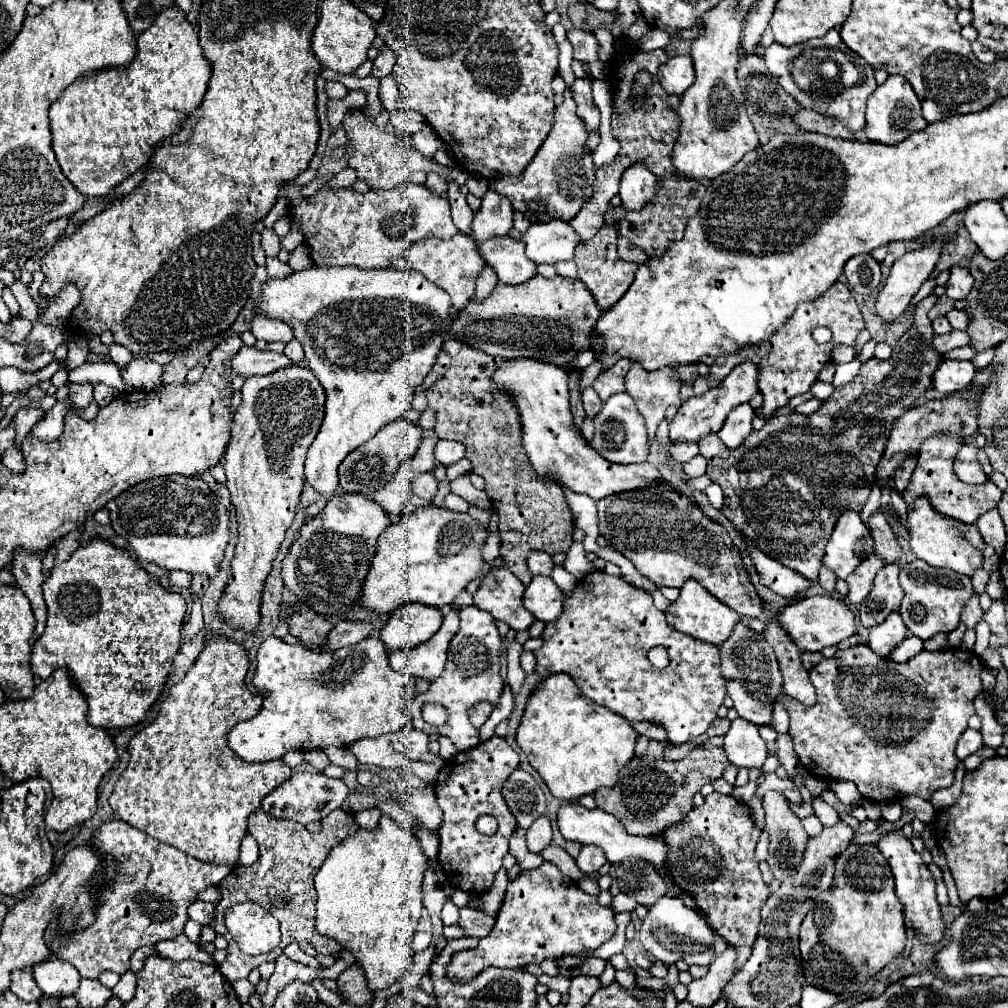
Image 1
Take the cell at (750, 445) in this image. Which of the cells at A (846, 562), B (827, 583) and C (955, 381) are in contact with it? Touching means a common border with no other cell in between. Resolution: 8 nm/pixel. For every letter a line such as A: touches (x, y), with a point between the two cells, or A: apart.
A: touches (832, 531)
B: touches (818, 572)
C: touches (935, 369)

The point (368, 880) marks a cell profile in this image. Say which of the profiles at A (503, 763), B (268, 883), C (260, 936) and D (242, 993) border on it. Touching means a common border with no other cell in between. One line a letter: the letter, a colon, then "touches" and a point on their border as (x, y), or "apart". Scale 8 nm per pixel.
A: touches (442, 870)
B: touches (316, 892)
C: apart
D: apart

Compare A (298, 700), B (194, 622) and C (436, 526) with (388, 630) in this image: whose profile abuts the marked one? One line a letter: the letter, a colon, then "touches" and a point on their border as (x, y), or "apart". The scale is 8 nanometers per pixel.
A: touches (382, 643)
B: apart
C: touches (416, 603)

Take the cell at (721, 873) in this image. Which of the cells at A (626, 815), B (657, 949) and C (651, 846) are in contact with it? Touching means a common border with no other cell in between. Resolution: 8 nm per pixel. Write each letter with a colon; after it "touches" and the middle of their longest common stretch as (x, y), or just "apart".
A: touches (675, 823)
B: touches (707, 920)
C: touches (665, 860)

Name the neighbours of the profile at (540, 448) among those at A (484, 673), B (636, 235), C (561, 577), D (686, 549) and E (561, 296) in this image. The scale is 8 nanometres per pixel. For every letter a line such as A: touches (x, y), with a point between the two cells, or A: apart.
A: apart
B: apart
C: apart
D: touches (633, 490)
E: touches (536, 359)

